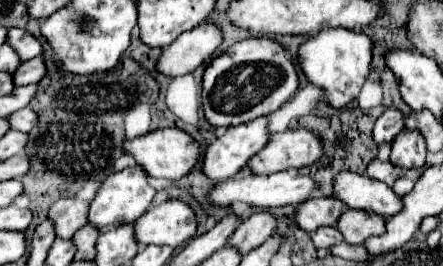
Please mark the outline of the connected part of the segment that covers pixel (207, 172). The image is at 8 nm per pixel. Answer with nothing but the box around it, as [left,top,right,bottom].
[202,118,268,182]

